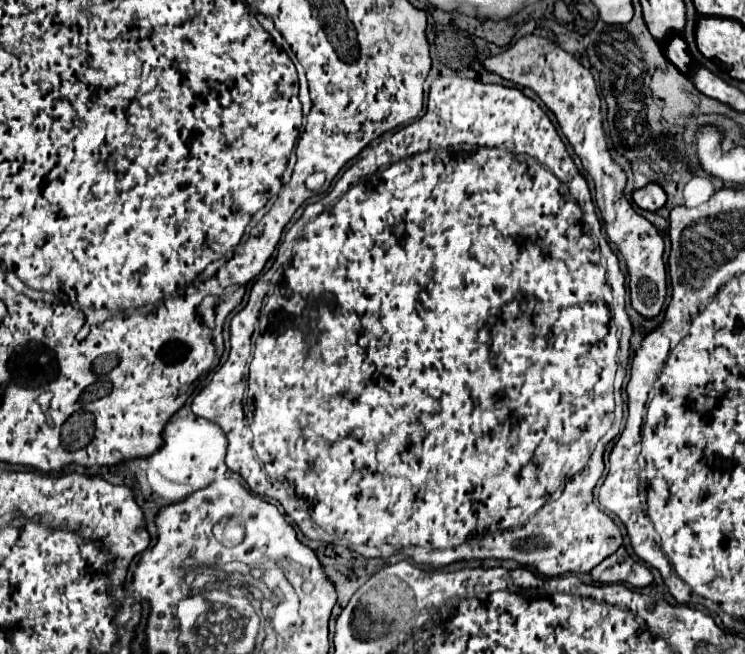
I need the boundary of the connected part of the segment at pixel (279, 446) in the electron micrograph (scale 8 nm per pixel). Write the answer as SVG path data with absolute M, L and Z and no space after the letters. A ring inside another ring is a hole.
M448 76L448 78L438 78L432 82L430 86L430 94L428 94L428 104L426 104L426 112L420 120L416 120L412 126L404 128L404 130L414 130L418 134L420 140L420 152L428 150L428 154L412 154L412 158L400 158L400 162L388 162L388 166L356 166L356 162L342 174L342 178L336 182L336 186L318 202L308 204L304 214L300 216L300 220L286 232L284 242L278 248L278 256L272 264L272 268L256 282L251 288L249 300L244 310L236 314L230 324L230 353L228 362L220 368L220 372L216 372L210 380L208 386L202 388L202 392L194 398L192 402L192 412L200 418L206 418L210 422L216 422L228 436L228 454L226 454L226 466L228 470L240 474L248 488L254 494L260 496L268 496L268 498L276 498L286 514L298 524L298 528L302 530L302 534L310 540L324 540L330 544L340 544L340 546L366 546L366 548L378 548L378 550L366 550L358 548L362 554L366 554L364 558L390 558L390 556L380 556L380 554L404 554L408 556L408 552L414 550L414 554L419 556L408 556L418 564L432 564L432 566L446 566L454 560L484 560L484 558L500 558L500 560L516 560L522 566L534 566L540 574L544 576L564 576L564 574L580 574L580 572L590 572L594 566L598 566L604 558L612 556L616 552L616 548L622 546L622 532L616 526L616 522L600 512L594 502L594 488L600 480L604 470L603 455L606 444L611 442L618 434L620 434L623 425L623 399L622 390L623 382L626 376L626 366L628 366L629 354L626 360L620 362L616 372L616 352L620 350L620 338L630 338L633 334L633 326L630 324L630 318L624 310L624 272L620 270L620 260L618 256L612 252L608 240L606 244L598 244L592 238L592 222L596 220L596 228L602 230L598 214L594 210L594 204L590 202L590 188L586 178L578 172L574 160L570 158L564 142L560 140L554 124L550 122L550 118L544 114L544 110L530 98L526 98L520 90L516 88L508 88L508 86L500 86L500 84L484 84L478 80L470 80L470 78L460 78L460 76ZM456 118L460 118L460 134L464 134L464 138L468 138L468 146L456 146ZM328 324L328 352L324 354L324 338L320 338L320 334L324 334Z

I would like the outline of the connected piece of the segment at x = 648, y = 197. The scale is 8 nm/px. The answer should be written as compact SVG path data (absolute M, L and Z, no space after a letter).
M652 182L646 188L636 190L632 198L642 210L650 210L650 212L656 212L666 204L666 192L656 182Z

